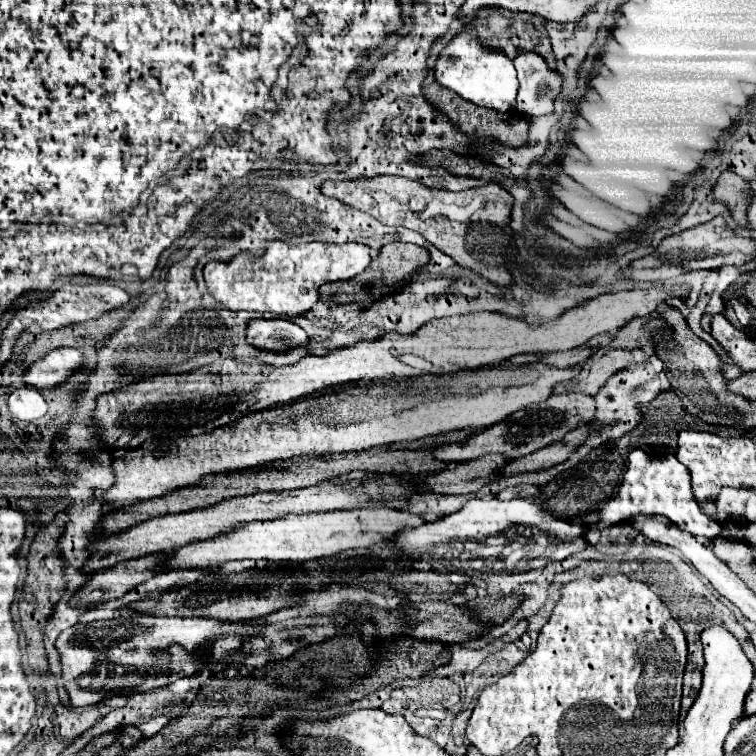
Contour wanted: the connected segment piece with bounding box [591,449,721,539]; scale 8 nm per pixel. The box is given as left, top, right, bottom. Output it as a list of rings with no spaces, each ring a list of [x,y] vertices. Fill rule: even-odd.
[[[635,449],[628,457],[629,465],[623,475],[621,481],[621,489],[619,493],[609,499],[605,503],[605,507],[599,511],[599,515],[603,517],[601,523],[591,525],[593,529],[605,529],[611,525],[621,525],[627,523],[631,519],[635,519],[637,515],[659,515],[665,517],[669,521],[673,521],[681,531],[687,531],[691,535],[699,535],[699,537],[717,537],[721,533],[721,527],[709,519],[705,513],[701,513],[697,501],[693,499],[693,491],[691,491],[691,483],[689,483],[689,471],[683,463],[677,461],[675,455],[667,455],[663,459],[653,459],[649,457],[645,451]]]

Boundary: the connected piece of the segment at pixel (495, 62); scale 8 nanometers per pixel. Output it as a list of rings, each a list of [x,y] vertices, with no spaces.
[[[471,33],[453,39],[437,59],[435,81],[455,91],[463,99],[495,111],[513,111],[517,107],[517,71],[499,49],[487,49]]]

